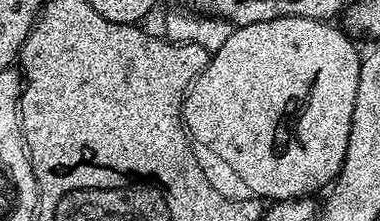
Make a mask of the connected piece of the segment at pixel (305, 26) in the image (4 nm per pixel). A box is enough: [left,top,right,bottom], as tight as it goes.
[181,18,362,203]

